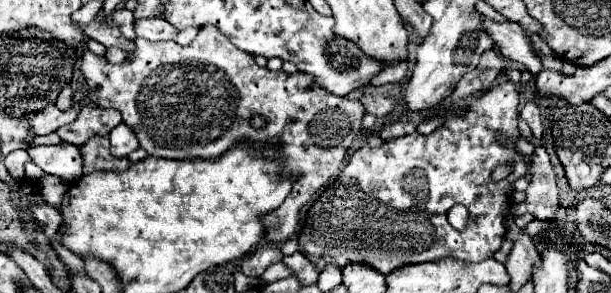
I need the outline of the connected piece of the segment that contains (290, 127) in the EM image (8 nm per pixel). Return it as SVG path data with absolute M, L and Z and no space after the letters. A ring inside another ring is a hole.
M205 25L199 29L195 41L187 47L177 45L175 41L145 41L137 39L137 49L133 51L133 59L125 59L119 65L109 65L105 57L99 57L91 51L85 51L81 57L81 73L87 83L87 97L103 109L117 109L123 117L123 123L133 129L139 139L141 149L145 149L153 157L167 159L215 159L223 155L229 147L237 143L237 139L251 139L257 147L267 139L281 139L283 143L283 171L297 173L299 177L293 183L291 193L283 201L283 205L263 217L265 221L265 239L273 243L283 243L297 233L299 227L299 209L311 201L311 197L331 185L341 169L345 167L345 157L351 145L357 145L363 137L361 117L365 113L363 105L355 101L345 101L323 87L317 85L313 75L295 73L289 75L285 71L269 71L259 67L251 53L237 49L215 25ZM259 115L265 119L265 127L255 129L251 119Z

